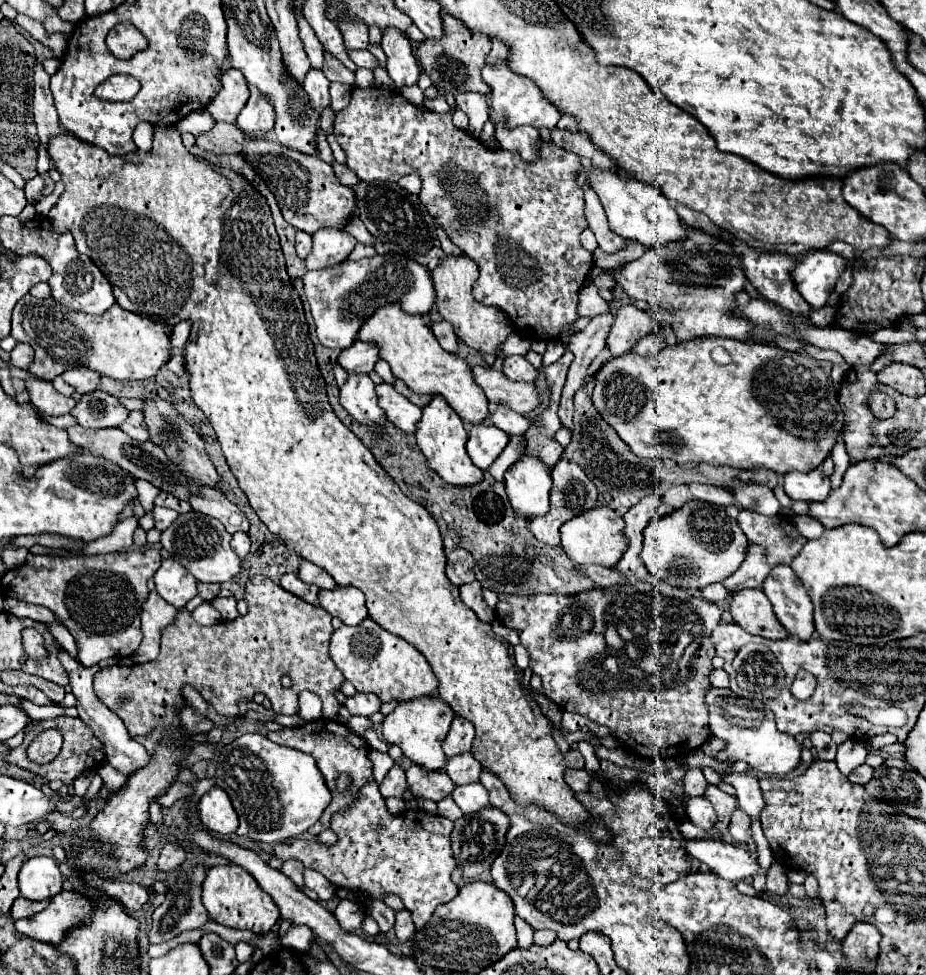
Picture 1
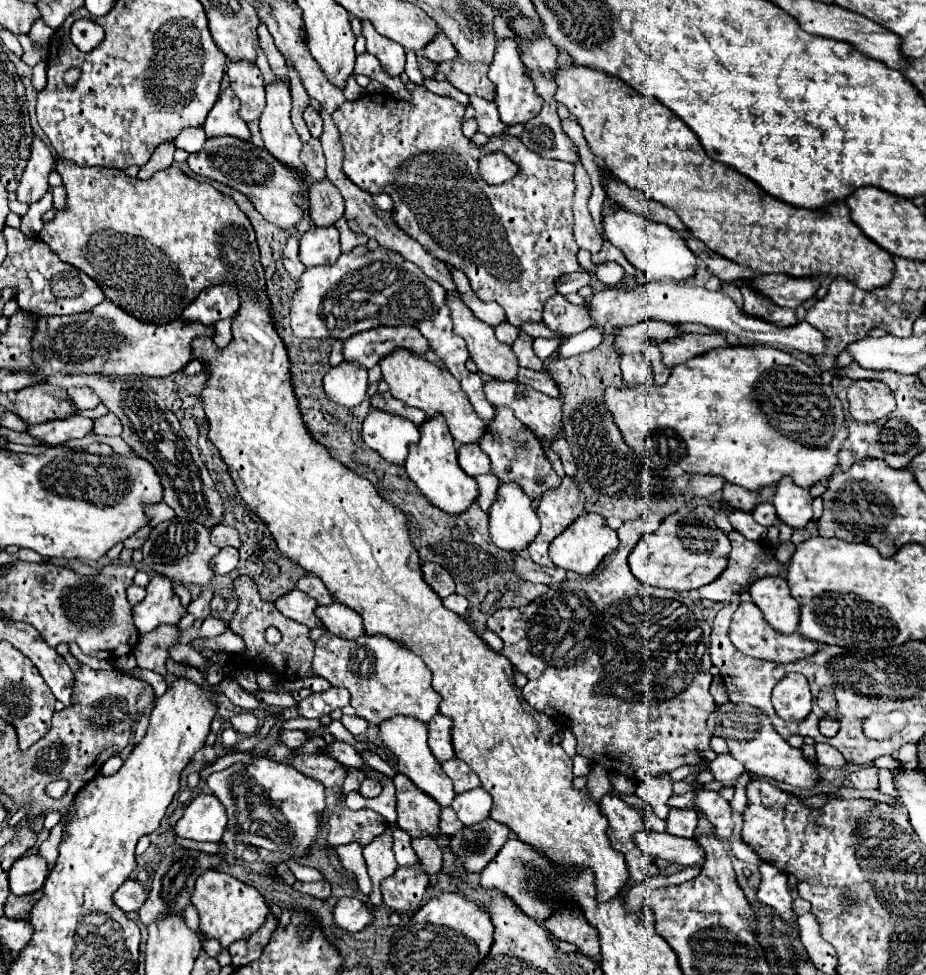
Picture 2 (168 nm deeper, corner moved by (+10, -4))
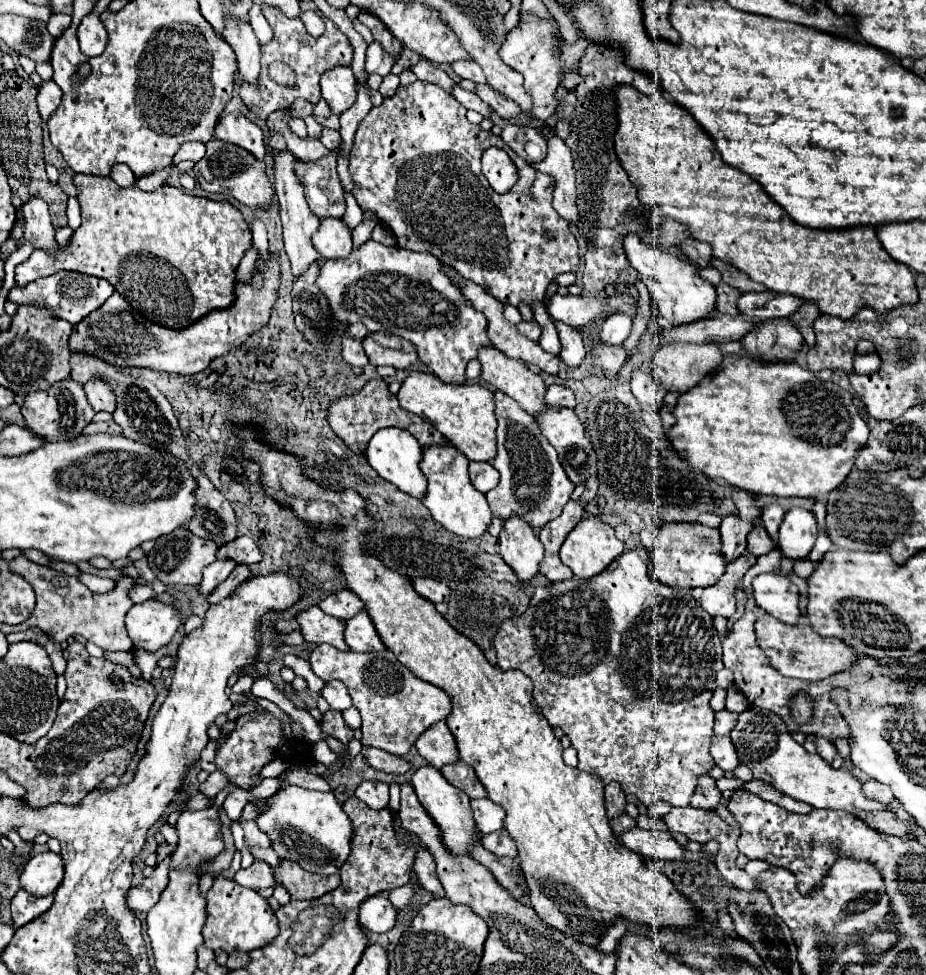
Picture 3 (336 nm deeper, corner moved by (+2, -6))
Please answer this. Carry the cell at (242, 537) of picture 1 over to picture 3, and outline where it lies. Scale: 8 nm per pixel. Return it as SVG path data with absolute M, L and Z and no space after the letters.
M216 560L208 568L204 568L204 578L200 582L200 594L206 598L238 564L234 560Z

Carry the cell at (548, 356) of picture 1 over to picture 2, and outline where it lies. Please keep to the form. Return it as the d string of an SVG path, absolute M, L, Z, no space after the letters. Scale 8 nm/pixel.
M590 326L588 330L572 336L572 338L566 338L558 352L560 352L560 358L568 358L568 356L578 356L578 354L584 354L588 350L594 350L600 342L604 340L604 334L600 328L596 326Z

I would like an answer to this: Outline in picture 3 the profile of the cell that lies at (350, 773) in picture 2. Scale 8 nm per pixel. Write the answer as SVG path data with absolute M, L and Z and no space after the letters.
M318 742L318 744L314 744L312 754L314 754L314 758L316 758L318 762L324 762L326 766L334 766L334 764L338 762L336 758L330 758L330 756L334 756L334 752L328 748L326 742Z

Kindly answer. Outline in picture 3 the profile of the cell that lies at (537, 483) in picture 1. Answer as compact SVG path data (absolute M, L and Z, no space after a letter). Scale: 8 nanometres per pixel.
M520 516L504 520L498 544L500 556L508 566L512 566L520 582L528 582L538 572L538 564L544 558L544 546L540 544L534 528L528 528Z

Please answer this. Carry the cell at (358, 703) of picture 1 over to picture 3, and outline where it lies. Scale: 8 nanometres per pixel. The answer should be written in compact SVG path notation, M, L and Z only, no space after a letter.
M332 680L332 682L326 682L320 696L328 702L330 710L346 710L352 706L352 700L348 696L348 688L344 688L344 684L340 684L340 680Z

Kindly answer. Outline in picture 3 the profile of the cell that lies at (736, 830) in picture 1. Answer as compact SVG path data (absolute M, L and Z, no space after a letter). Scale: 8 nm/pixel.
M708 774L700 776L700 782L698 782L698 786L696 786L696 792L694 792L690 804L692 804L694 808L702 808L702 810L716 810L716 806L718 806L720 802L722 802L722 794L720 794L720 790L716 788L714 780L712 780Z

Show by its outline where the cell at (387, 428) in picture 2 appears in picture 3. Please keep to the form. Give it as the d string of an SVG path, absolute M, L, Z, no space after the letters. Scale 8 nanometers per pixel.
M382 428L378 430L366 448L366 458L372 464L372 468L388 482L396 484L402 492L408 492L414 498L422 498L426 492L426 476L420 472L418 464L422 460L422 446L420 442L400 428Z

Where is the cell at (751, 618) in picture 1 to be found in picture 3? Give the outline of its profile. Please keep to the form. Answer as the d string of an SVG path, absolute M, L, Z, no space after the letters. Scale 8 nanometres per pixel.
M762 612L754 624L754 634L758 646L768 656L772 668L776 668L784 676L802 678L802 680L824 680L836 672L848 670L850 664L858 658L842 640L838 638L824 638L814 632L810 626L786 626L780 620Z

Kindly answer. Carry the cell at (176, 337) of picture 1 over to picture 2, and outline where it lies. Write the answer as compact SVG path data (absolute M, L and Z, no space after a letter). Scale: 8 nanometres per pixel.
M230 284L206 288L182 314L184 320L196 320L202 324L214 324L230 318L240 308L238 290Z

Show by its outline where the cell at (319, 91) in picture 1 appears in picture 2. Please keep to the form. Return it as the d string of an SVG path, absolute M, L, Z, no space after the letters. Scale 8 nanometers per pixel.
M308 106L306 112L304 112L304 120L306 120L306 126L308 126L310 134L314 138L318 138L322 134L322 118L320 118L320 114L316 110L312 110L312 106Z

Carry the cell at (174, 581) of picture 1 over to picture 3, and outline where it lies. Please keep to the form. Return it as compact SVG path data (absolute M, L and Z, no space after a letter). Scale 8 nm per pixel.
M150 598L142 604L134 604L126 614L128 636L136 650L144 648L154 652L172 640L174 632L182 626L182 618L182 612L172 604Z

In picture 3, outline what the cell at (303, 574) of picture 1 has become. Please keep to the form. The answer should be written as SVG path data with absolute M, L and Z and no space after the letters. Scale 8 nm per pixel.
M340 590L340 592L332 592L328 598L324 598L320 604L318 604L326 614L334 616L334 618L340 618L340 620L348 620L352 618L354 614L358 614L364 604L362 600L350 592L350 590Z

